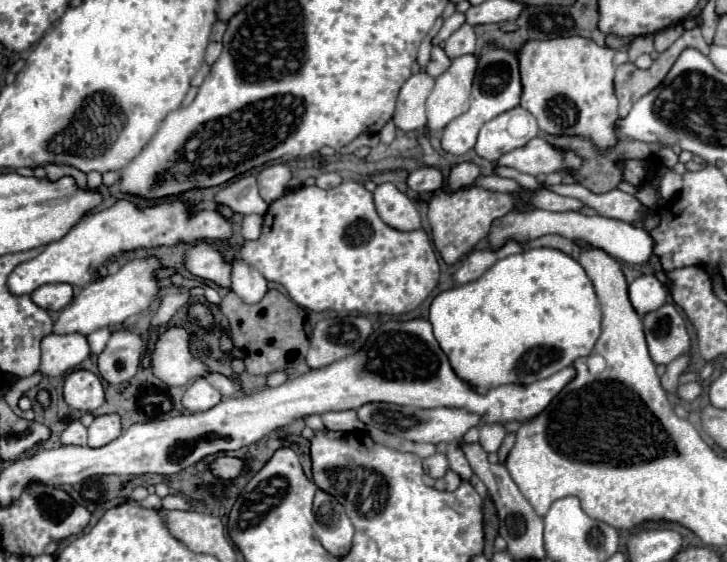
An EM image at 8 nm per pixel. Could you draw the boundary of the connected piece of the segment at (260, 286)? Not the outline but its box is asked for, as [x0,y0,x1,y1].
[231,260,267,304]

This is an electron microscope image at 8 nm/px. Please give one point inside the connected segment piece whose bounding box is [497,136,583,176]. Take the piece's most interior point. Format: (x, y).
(537, 157)

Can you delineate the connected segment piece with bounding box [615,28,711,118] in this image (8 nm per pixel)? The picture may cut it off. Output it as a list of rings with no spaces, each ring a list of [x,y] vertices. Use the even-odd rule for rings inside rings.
[[[693,28],[693,30],[687,30],[679,40],[675,40],[663,54],[659,54],[659,58],[653,62],[651,68],[639,70],[631,62],[617,66],[617,70],[615,70],[615,96],[619,100],[619,116],[621,118],[629,114],[631,106],[639,98],[643,98],[655,86],[661,84],[661,80],[671,70],[671,66],[677,60],[677,56],[681,54],[681,50],[687,48],[687,46],[697,48],[703,54],[709,54],[709,48],[711,48],[705,42],[701,30],[699,28]]]

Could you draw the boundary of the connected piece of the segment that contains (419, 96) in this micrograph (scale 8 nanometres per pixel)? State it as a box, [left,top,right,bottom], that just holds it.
[393,72,435,132]

